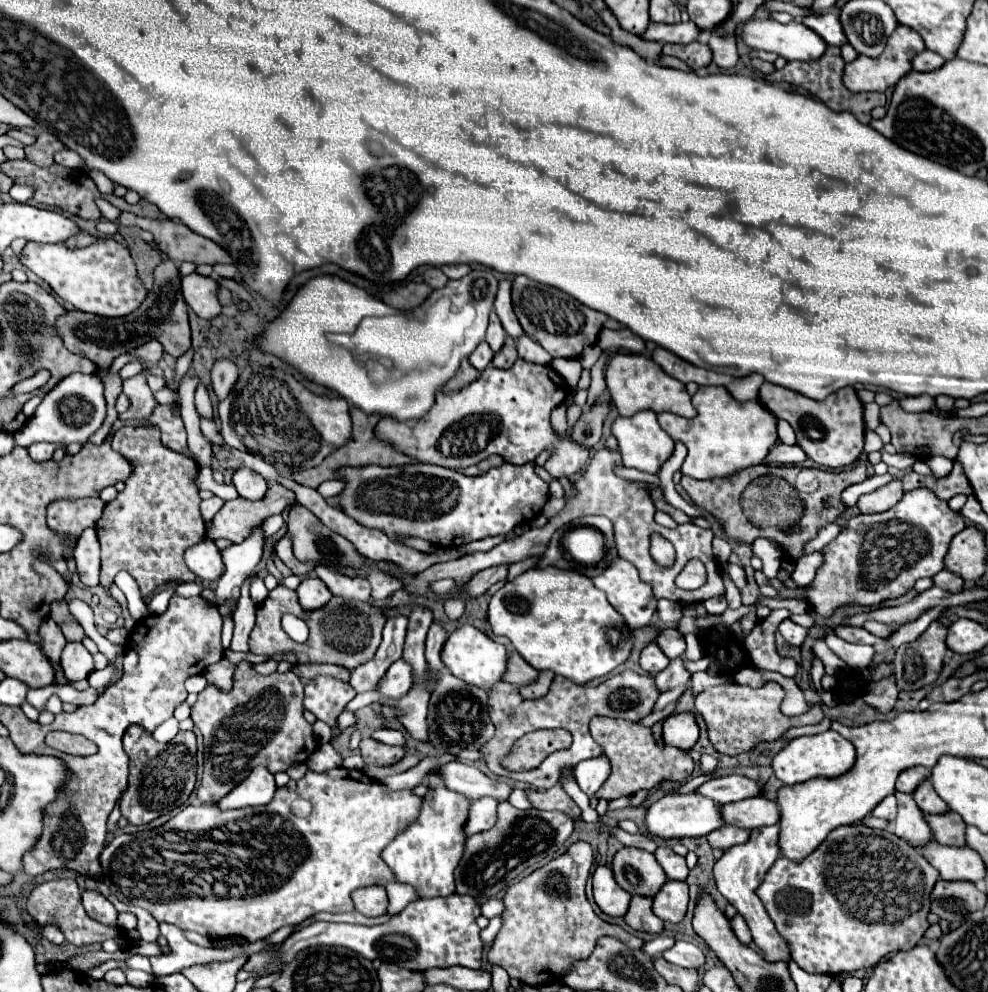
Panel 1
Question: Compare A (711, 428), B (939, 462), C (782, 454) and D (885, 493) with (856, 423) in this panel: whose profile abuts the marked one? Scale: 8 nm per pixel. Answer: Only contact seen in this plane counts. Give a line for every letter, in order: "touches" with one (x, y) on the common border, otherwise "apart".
A: touches (768, 410)
B: apart
C: touches (802, 450)
D: apart

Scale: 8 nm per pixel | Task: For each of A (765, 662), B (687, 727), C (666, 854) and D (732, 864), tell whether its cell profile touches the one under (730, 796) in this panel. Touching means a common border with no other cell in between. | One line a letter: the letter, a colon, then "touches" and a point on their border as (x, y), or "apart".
A: apart
B: apart
C: apart
D: apart

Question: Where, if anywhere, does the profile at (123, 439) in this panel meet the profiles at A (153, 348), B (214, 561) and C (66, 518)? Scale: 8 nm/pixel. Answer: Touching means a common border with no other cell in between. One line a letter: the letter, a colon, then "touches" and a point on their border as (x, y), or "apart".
A: apart
B: touches (185, 561)
C: touches (100, 516)

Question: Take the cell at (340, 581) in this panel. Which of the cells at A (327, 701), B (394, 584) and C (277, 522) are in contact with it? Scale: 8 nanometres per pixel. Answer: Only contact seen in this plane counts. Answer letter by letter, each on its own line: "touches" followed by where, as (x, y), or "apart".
A: apart
B: touches (369, 583)
C: apart

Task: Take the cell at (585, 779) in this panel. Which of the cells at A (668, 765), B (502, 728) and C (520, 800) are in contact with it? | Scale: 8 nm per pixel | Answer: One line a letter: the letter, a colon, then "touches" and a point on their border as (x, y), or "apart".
A: touches (601, 785)
B: touches (587, 758)
C: apart

